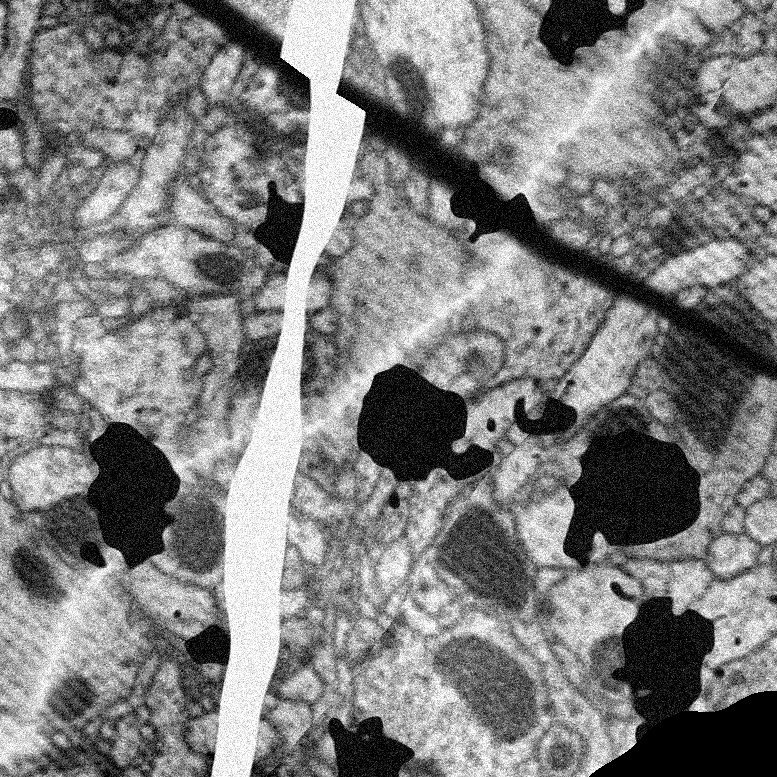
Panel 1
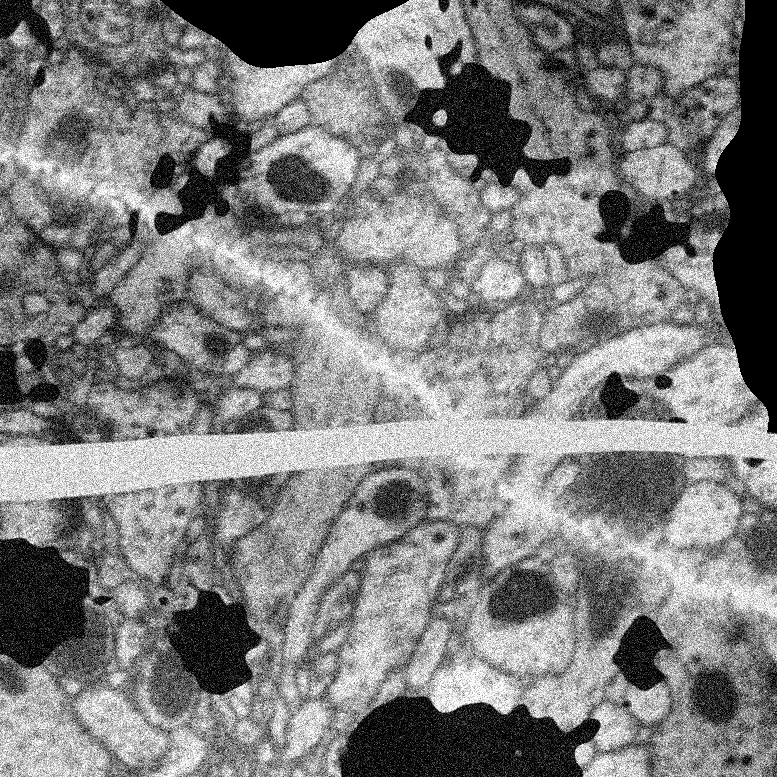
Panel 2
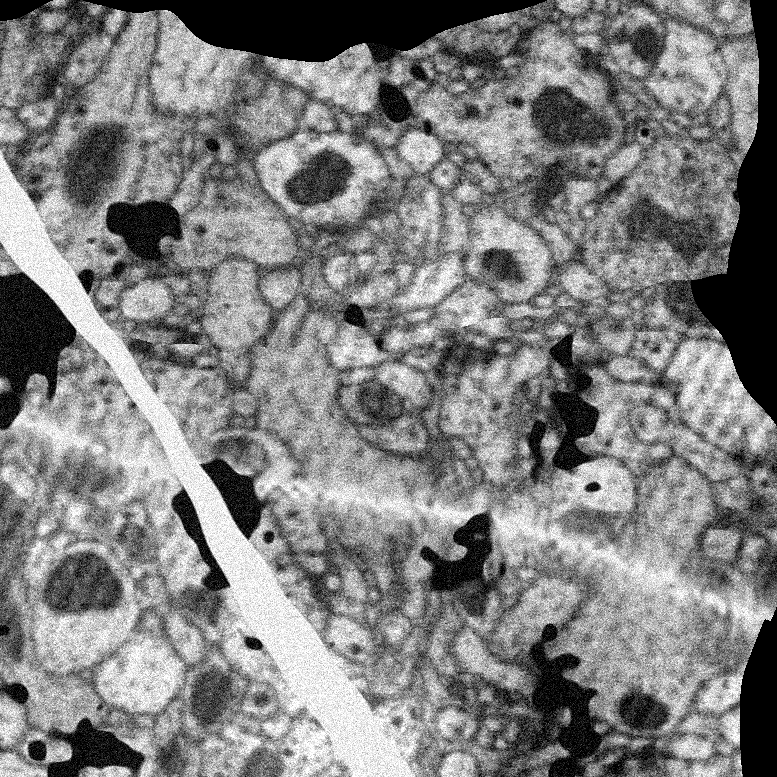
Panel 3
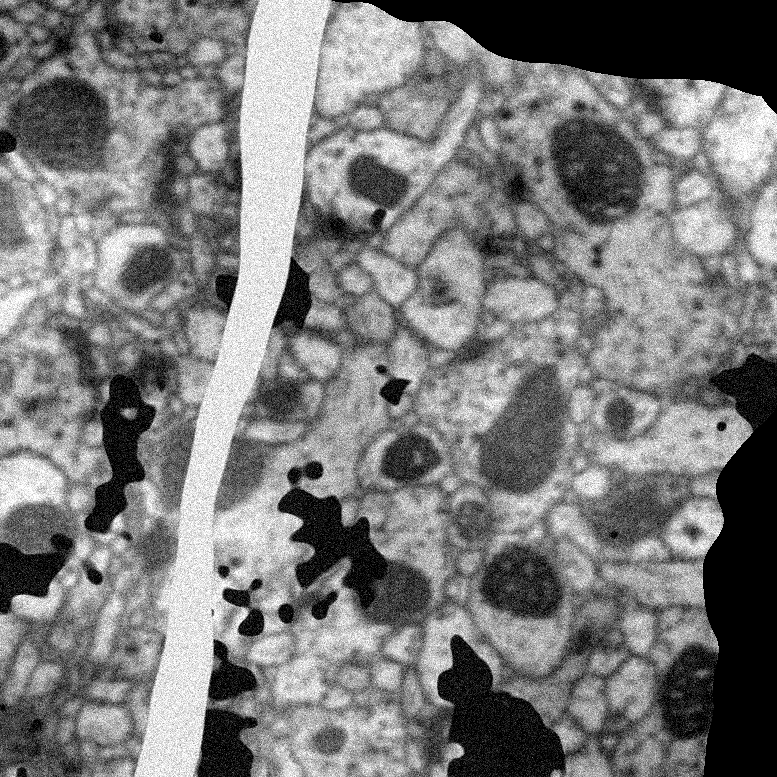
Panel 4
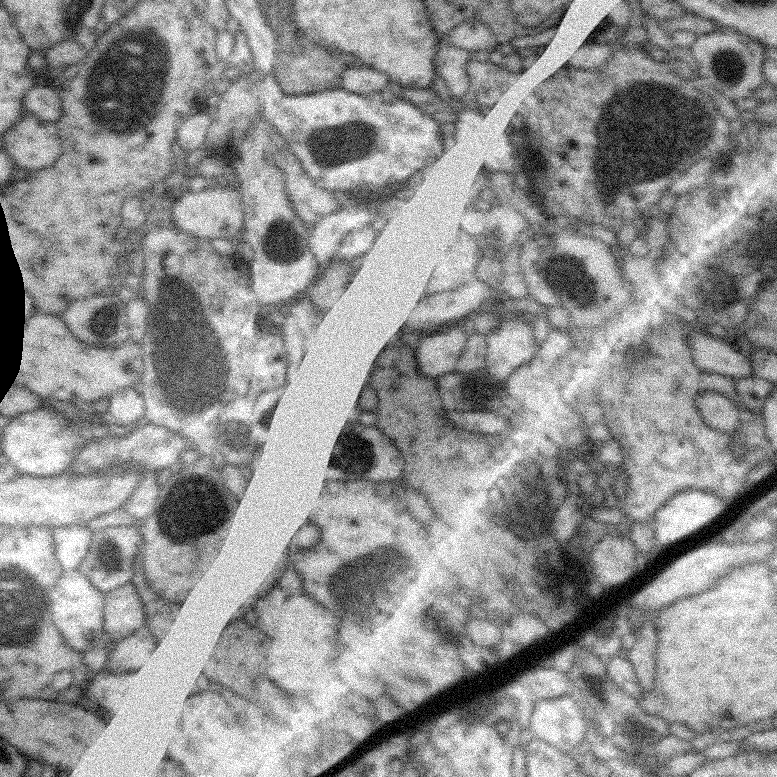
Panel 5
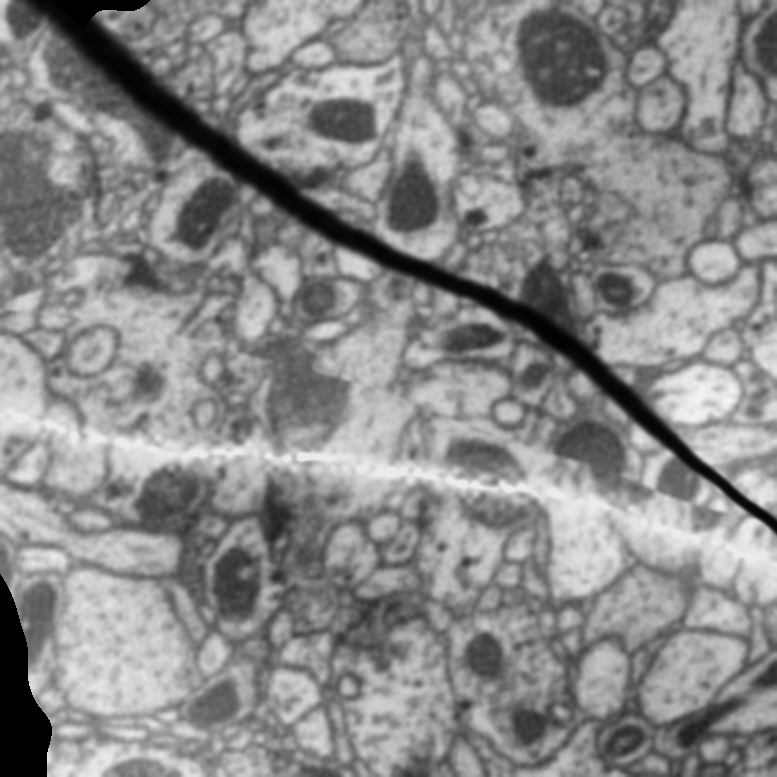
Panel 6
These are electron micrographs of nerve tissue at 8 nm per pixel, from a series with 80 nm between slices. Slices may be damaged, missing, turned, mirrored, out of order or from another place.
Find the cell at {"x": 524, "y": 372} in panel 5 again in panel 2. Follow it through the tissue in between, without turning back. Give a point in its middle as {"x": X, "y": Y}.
{"x": 236, "y": 403}

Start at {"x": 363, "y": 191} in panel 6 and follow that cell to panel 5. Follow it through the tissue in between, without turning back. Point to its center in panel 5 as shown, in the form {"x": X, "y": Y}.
{"x": 253, "y": 99}

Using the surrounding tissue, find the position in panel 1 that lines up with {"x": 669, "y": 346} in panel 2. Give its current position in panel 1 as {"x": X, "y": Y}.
{"x": 740, "y": 254}

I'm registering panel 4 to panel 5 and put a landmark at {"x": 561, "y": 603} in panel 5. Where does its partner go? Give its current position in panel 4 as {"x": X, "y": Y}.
{"x": 147, "y": 568}

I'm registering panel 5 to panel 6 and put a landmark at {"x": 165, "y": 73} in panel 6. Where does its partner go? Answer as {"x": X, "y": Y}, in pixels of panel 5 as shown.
{"x": 511, "y": 72}

